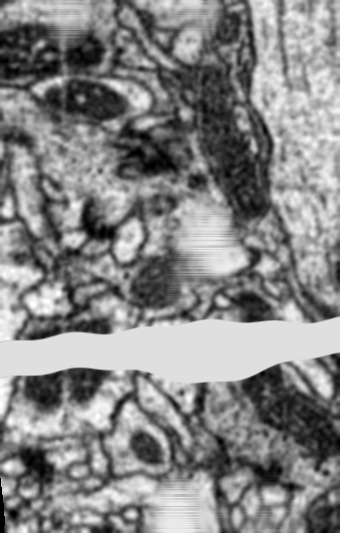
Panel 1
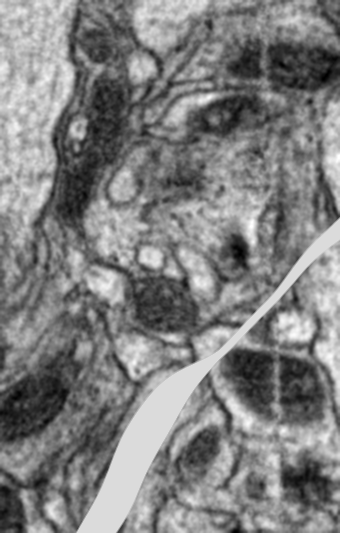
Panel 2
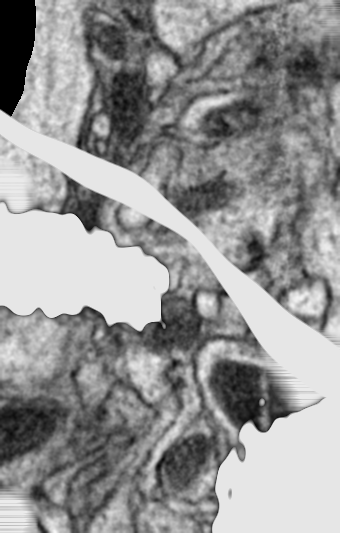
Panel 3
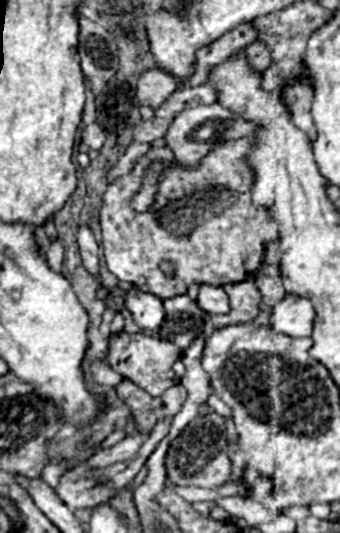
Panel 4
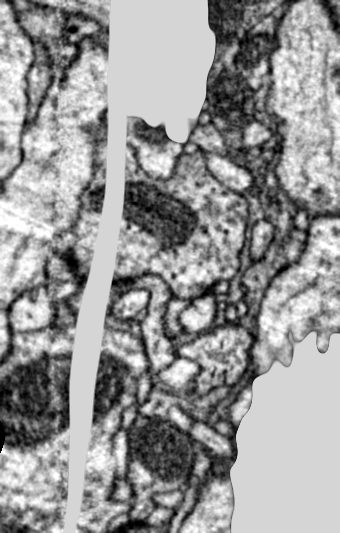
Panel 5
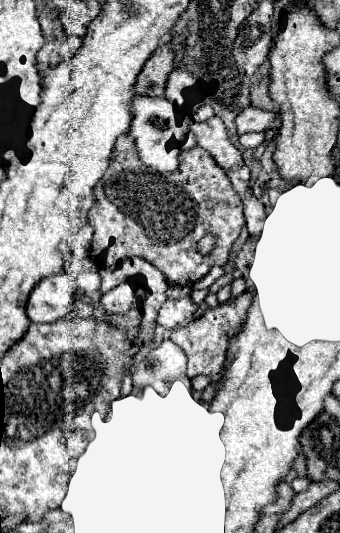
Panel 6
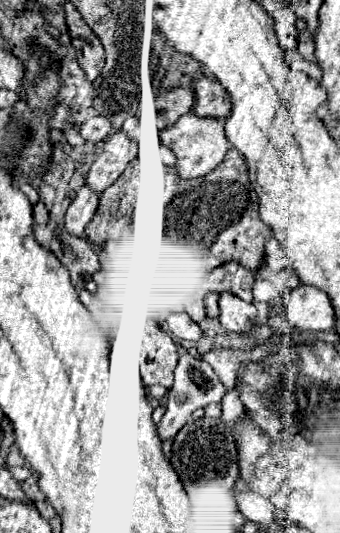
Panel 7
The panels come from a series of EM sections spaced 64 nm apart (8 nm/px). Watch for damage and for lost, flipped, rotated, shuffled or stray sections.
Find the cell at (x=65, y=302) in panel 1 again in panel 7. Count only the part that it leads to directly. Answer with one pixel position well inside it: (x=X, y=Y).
(x=308, y=308)

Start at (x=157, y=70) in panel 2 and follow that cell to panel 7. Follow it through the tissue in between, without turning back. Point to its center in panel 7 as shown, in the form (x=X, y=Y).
(x=178, y=102)

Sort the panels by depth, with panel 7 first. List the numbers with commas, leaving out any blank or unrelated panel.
7, 6, 5, 4, 3, 2, 1

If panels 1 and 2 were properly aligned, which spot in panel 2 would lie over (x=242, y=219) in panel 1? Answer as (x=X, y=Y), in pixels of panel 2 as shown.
(x=79, y=229)

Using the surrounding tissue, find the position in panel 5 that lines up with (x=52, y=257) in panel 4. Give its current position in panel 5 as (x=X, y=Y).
(x=295, y=257)

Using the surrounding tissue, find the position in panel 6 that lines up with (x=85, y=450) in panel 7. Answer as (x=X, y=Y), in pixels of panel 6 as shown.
(x=233, y=461)

